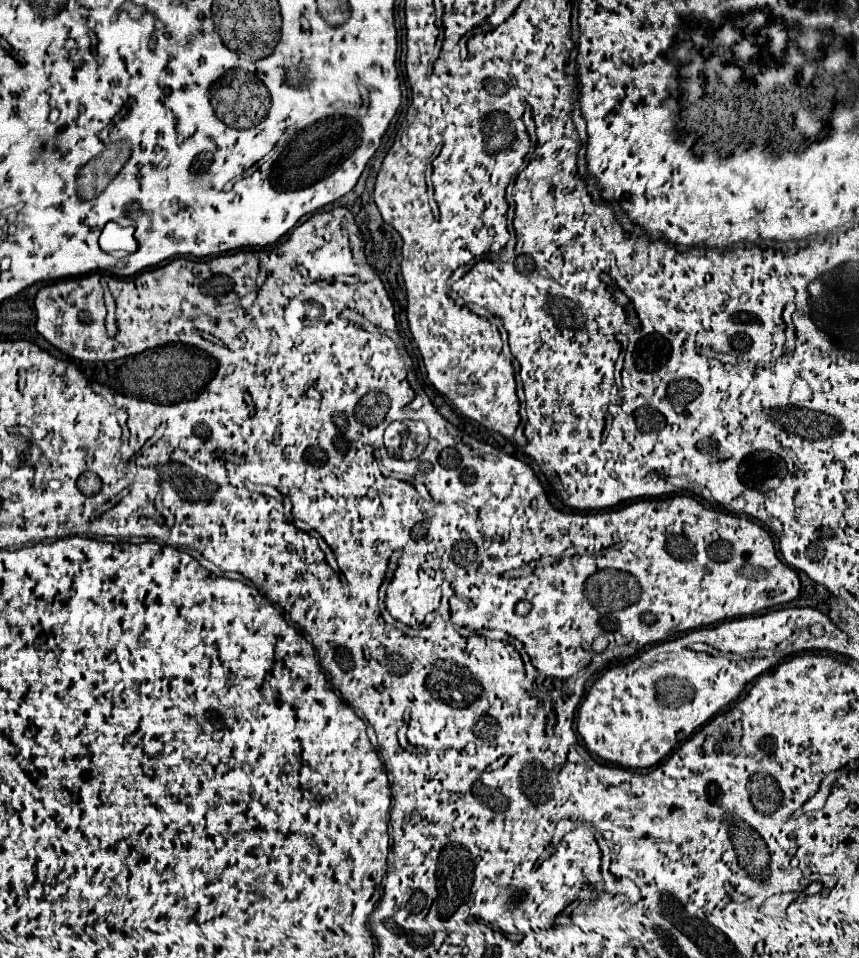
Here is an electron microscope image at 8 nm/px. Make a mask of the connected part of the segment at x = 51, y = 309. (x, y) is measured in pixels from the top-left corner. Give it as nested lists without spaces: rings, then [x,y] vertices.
[[[89,274],[79,278],[67,278],[41,288],[35,296],[37,332],[57,346],[67,356],[81,362],[113,360],[115,342],[105,330],[105,302],[101,288],[101,274]]]

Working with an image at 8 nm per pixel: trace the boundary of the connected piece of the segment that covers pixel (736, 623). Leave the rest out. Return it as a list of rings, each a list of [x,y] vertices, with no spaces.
[[[781,608],[765,614],[724,621],[713,628],[693,630],[685,636],[651,646],[631,662],[613,666],[605,670],[601,676],[597,676],[597,680],[593,682],[591,690],[587,692],[585,700],[579,706],[576,731],[581,734],[585,742],[584,747],[581,745],[579,747],[587,750],[589,756],[596,762],[601,758],[603,758],[602,761],[607,760],[607,762],[604,761],[606,763],[603,764],[604,766],[621,766],[631,770],[657,766],[673,753],[671,750],[678,749],[683,740],[687,740],[697,728],[703,728],[705,726],[703,724],[709,722],[717,712],[719,713],[716,716],[719,716],[727,714],[734,708],[739,701],[739,694],[753,678],[755,682],[757,676],[769,670],[771,666],[790,660],[785,658],[791,654],[797,654],[803,650],[827,652],[827,650],[817,650],[817,640],[821,640],[821,636],[825,634],[825,620],[833,622],[827,614],[821,614],[813,608]]]

